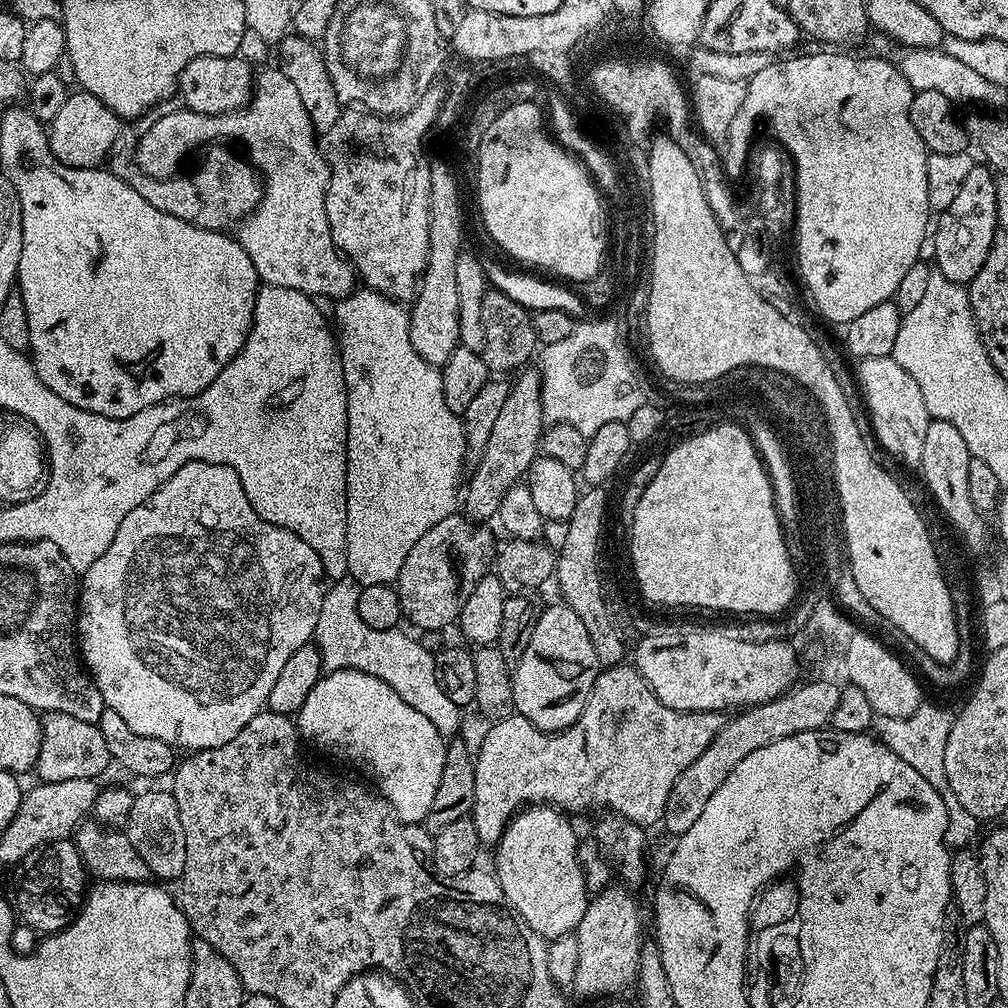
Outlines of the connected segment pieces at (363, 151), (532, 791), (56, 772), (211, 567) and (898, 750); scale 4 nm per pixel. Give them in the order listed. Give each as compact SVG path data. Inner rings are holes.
M428 91L405 116L385 118L363 110L341 111L338 122L330 126L319 137L318 143L324 157L328 159L330 182L326 190L326 222L330 226L330 234L334 238L337 248L348 257L357 277L362 281L363 287L372 288L388 296L391 300L411 302L416 299L416 289L420 286L420 277L424 274L424 267L428 265L428 207L430 206L430 160L424 157L424 135L432 132L431 123L440 108L441 97L435 96L435 91Z
M621 662L615 666L608 666L601 671L596 677L590 698L584 707L584 713L578 717L569 728L563 732L543 732L538 730L530 723L526 717L519 714L507 716L505 720L495 721L491 725L492 728L484 736L484 741L480 744L480 749L475 749L474 759L476 761L476 769L474 770L474 806L470 813L474 822L474 830L478 830L478 838L481 845L495 846L502 838L504 828L507 827L508 821L521 811L525 806L555 806L565 813L584 812L587 808L604 808L609 813L617 816L625 816L630 822L641 826L649 826L663 817L666 810L666 798L670 798L670 790L674 790L674 782L678 782L678 774L682 774L682 770L686 770L686 766L690 766L690 762L694 762L694 758L698 758L698 754L702 754L702 750L706 750L706 746L710 746L710 742L718 734L718 730L723 728L726 720L719 712L675 712L670 710L670 706L666 706L662 702L658 702L658 698L652 693L650 687L644 677L636 671L635 667L629 666L627 663Z
M45 712L40 716L42 726L42 746L38 750L34 776L37 781L66 782L70 778L96 780L113 763L110 749L106 747L106 738L102 738L99 724L81 722L70 714Z
M201 460L186 462L186 466L178 469L158 490L154 490L154 494L150 494L142 506L134 506L134 510L122 518L122 526L118 526L118 534L114 534L110 550L106 550L106 554L102 554L102 558L98 558L90 570L82 573L82 583L78 588L78 651L88 675L102 694L105 708L114 710L114 714L122 717L134 734L158 738L176 750L222 746L230 742L230 738L234 738L234 734L238 734L238 730L242 730L250 718L265 711L270 689L274 687L290 654L315 637L318 610L322 610L325 587L326 577L319 554L306 546L298 534L282 526L274 526L256 513L250 498L246 498L242 478L234 469L225 464L207 464Z
M924 702L921 703L918 710L914 710L914 714L910 714L906 718L876 716L874 732L887 748L894 750L894 754L898 754L898 758L902 758L902 762L914 766L914 770L918 770L918 774L922 774L922 778L926 778L926 782L930 782L930 786L934 786L934 790L938 790L942 802L946 802L946 814L948 815L948 832L944 835L944 843L948 845L949 849L964 850L971 845L968 843L972 839L974 839L973 841L977 839L978 821L974 818L974 814L969 814L958 803L958 798L954 798L954 790L950 790L950 782L946 782L946 762L944 761L946 738L950 738L950 726L953 719L951 711L948 713L946 709L939 708L936 704Z

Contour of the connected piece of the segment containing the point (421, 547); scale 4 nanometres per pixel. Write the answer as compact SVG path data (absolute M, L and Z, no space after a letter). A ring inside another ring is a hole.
M460 514L442 518L442 522L430 526L430 530L426 530L426 534L422 534L422 538L418 538L414 546L410 546L410 554L406 554L402 570L394 582L406 620L416 628L428 628L424 630L444 628L447 624L455 625L460 619L460 611L466 598L470 598L470 590L474 590L474 586L483 576L489 575L493 560L492 532L488 526L481 526Z

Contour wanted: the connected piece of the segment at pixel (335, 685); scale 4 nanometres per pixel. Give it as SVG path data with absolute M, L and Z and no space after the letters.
M338 670L321 675L320 681L310 690L306 702L302 702L300 711L294 717L296 727L303 739L316 748L325 748L332 756L353 756L356 760L368 764L372 776L376 779L375 787L379 795L392 807L392 814L402 824L420 824L438 794L438 782L442 782L442 762L444 761L445 737L426 718L418 714L410 702L402 702L382 678L362 674L358 670Z

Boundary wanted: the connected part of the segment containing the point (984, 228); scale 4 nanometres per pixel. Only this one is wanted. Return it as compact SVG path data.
M973 163L966 182L962 182L962 190L958 190L948 209L939 213L937 220L940 221L937 224L935 221L934 235L930 240L930 248L932 244L936 251L934 268L950 278L950 282L965 286L971 284L978 270L982 270L986 254L990 254L996 233L996 177L997 173L987 164Z

